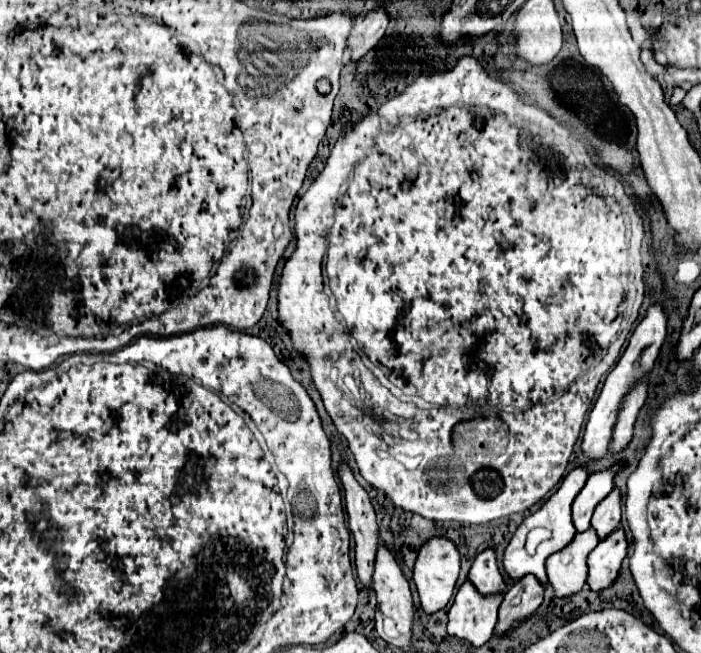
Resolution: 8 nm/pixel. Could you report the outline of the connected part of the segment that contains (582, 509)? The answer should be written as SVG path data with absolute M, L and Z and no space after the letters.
M614 465L610 471L594 473L588 477L584 489L576 495L574 505L572 505L572 523L576 527L576 533L584 533L590 527L590 517L592 517L596 505L612 491L614 473L620 467L622 465Z

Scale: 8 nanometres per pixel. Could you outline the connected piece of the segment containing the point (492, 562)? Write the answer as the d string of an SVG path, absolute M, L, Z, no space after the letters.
M486 549L480 553L468 573L468 581L476 587L476 591L482 597L496 595L496 593L506 593L508 587L504 583L504 577L498 575L498 565L496 565L496 555L492 549Z

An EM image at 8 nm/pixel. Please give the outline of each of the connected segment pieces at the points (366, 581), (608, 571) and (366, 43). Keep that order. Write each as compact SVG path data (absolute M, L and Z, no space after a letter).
M340 465L340 481L346 493L348 529L354 537L356 553L356 575L364 589L372 589L372 573L378 551L378 523L368 493L358 485L348 465Z
M616 529L616 533L610 533L604 541L596 545L596 549L588 555L588 587L596 593L608 589L614 585L620 565L626 557L626 537L622 529Z
M384 9L368 11L362 19L354 23L346 45L350 47L350 61L360 61L378 41L384 37L388 27L388 15Z

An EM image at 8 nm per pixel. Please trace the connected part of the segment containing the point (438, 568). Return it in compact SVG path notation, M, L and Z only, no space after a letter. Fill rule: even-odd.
M434 537L426 545L422 545L416 559L416 567L414 567L414 583L420 595L420 605L424 613L432 615L448 605L454 593L454 585L458 581L458 571L460 571L460 555L452 541L444 537Z

